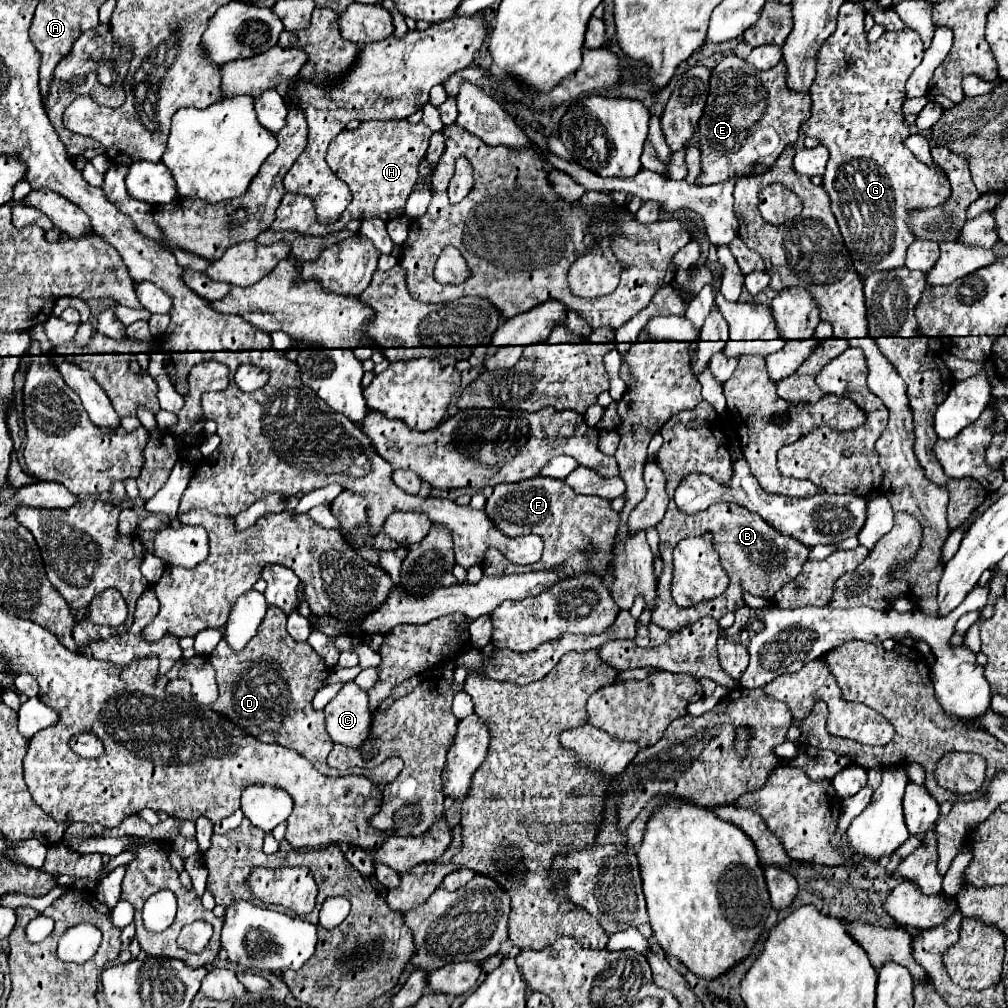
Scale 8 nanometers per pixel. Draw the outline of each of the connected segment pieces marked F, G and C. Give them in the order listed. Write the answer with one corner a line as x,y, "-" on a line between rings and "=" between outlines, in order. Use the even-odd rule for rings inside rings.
538,475
528,481
512,485
496,485
494,493
486,501
484,511
492,519
492,523
508,537
516,537
522,533
536,533
544,539
544,555
540,557
540,561
524,567
510,563
500,551
488,549
482,563
486,577
542,571
560,563
570,565
570,573
584,573
588,569
594,569
601,577
609,574
614,535
620,523
620,515
612,509
612,501
600,499
596,495
580,495
560,479
-
588,546
592,549
592,555
589,564
586,564
586,559
578,551
=
846,1
840,7
838,27
824,41
824,47
820,47
820,55
816,55
816,79
810,87
812,117
802,123
802,129
808,137
818,139
820,145
830,151
822,187
830,195
830,209
840,225
840,233
860,279
866,279
876,271
904,267
906,247
914,241
908,223
910,211
942,205
950,195
950,183
934,169
918,161
918,157
902,143
910,135
910,129
902,117
902,103
906,99
904,85
912,71
920,65
922,55
924,45
920,43
918,33
912,29
886,31
876,43
868,43
864,31
864,11
852,1
-
848,59
852,59
850,69
846,69
=
348,681
336,697
324,707
326,731
334,743
358,747
366,741
372,713
368,709
368,695
354,681

